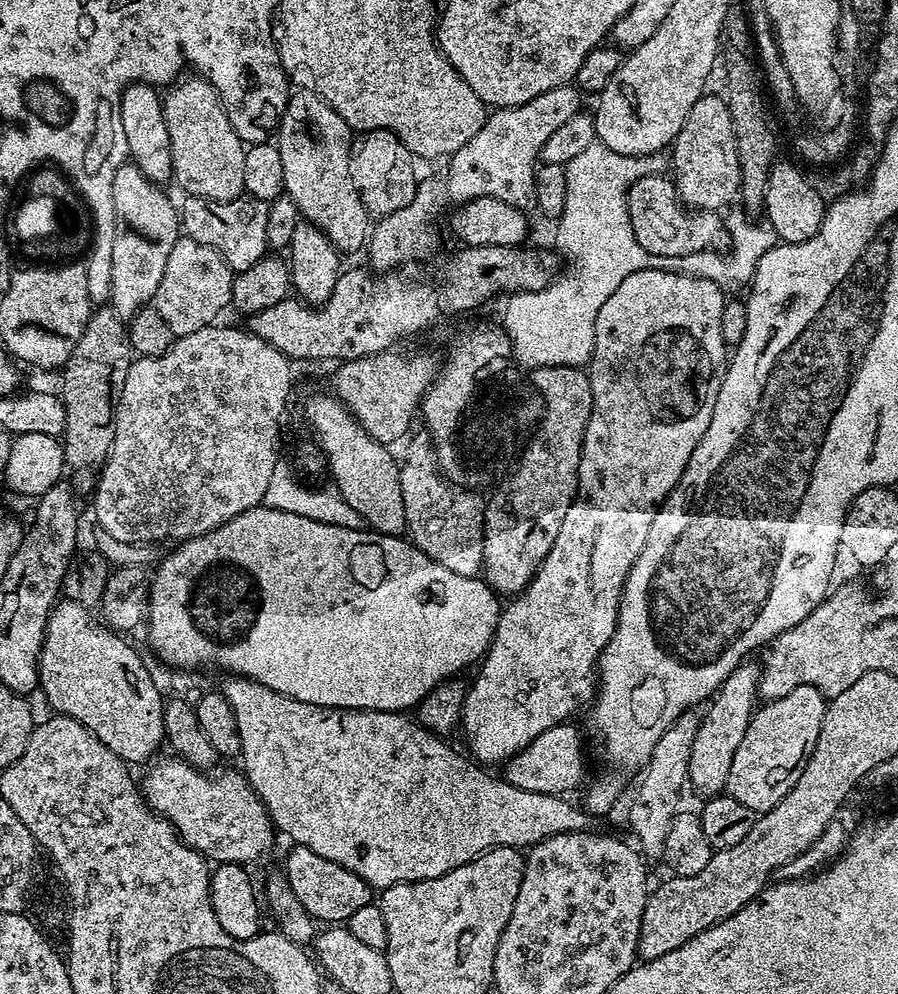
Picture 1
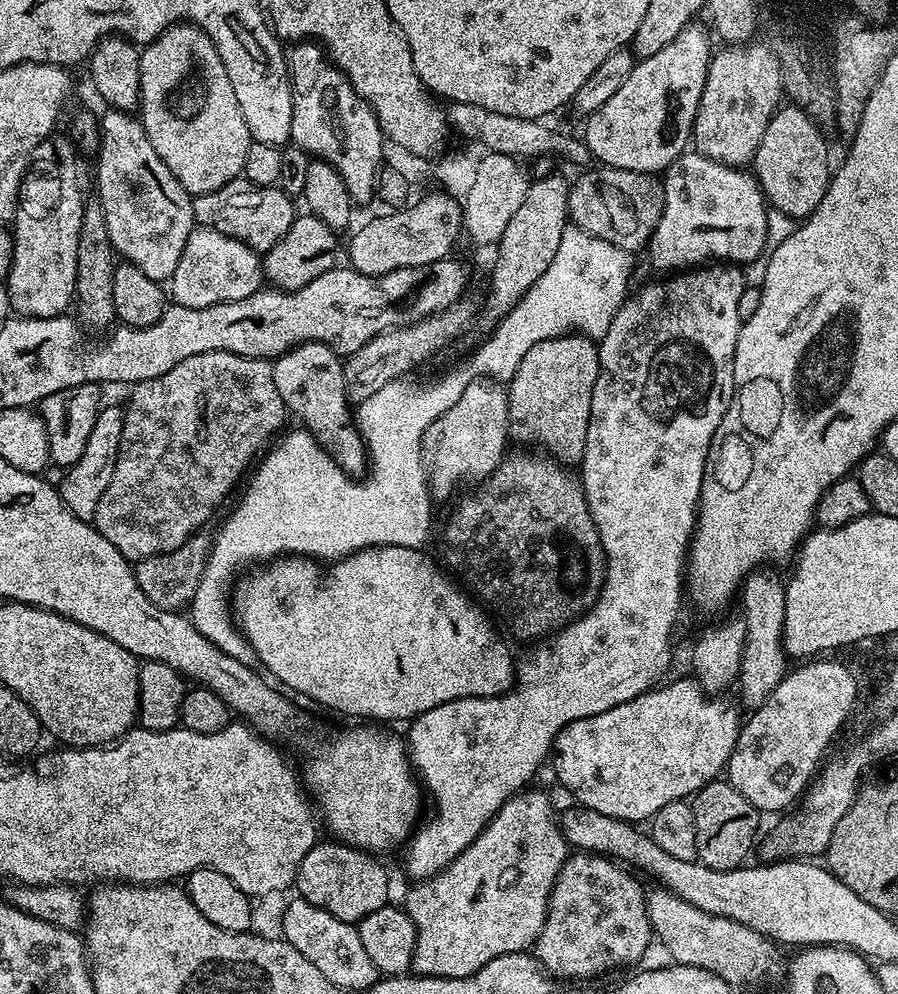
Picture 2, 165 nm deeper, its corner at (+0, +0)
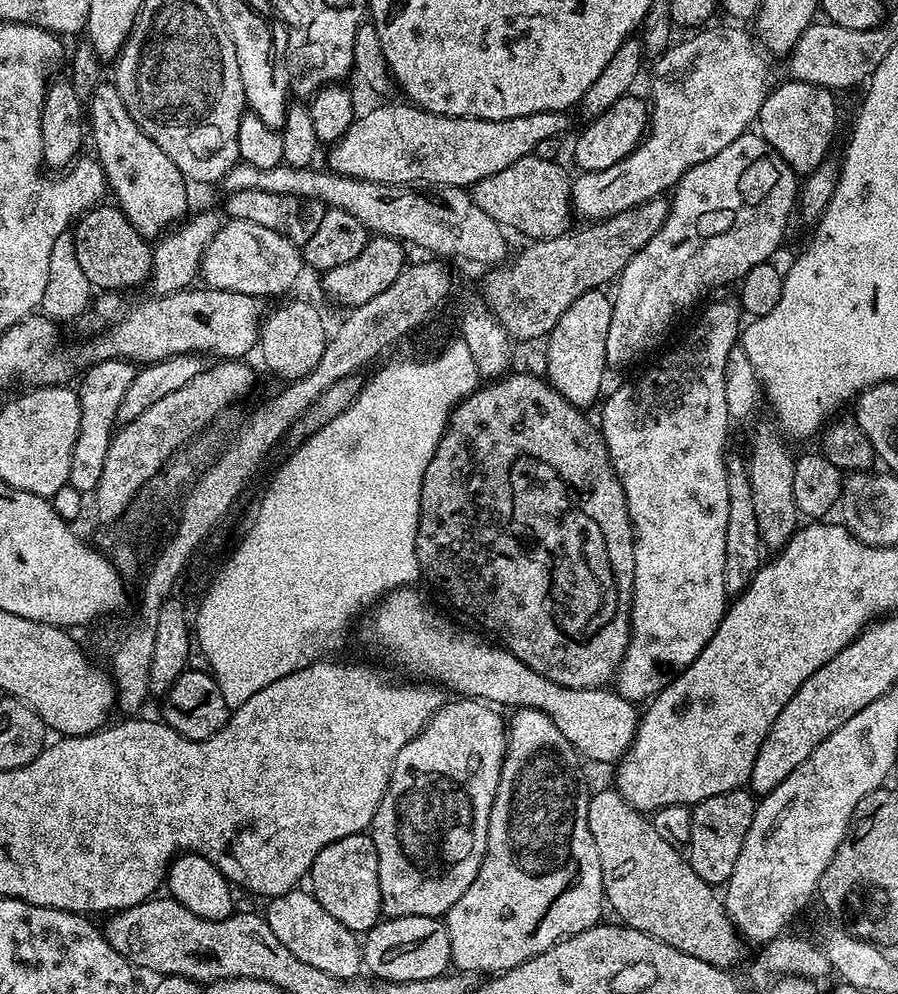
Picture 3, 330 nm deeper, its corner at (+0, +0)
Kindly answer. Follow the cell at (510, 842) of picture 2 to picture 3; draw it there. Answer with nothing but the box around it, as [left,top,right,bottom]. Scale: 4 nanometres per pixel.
[443,708,606,974]

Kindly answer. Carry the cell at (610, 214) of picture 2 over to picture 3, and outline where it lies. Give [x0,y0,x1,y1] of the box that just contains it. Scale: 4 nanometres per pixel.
[471,155,572,241]

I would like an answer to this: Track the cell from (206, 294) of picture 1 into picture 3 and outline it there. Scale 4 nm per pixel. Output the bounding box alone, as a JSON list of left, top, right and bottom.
[200,219,305,298]

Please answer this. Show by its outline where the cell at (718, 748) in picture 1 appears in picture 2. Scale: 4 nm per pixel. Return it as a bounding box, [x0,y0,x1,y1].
[738,570,790,709]

